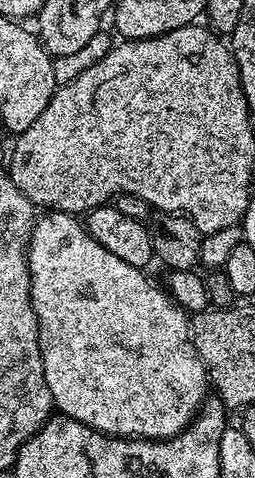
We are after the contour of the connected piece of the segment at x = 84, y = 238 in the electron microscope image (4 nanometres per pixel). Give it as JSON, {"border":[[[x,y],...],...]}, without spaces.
{"border":[[[54,210],[42,215],[45,216],[42,219],[40,216],[34,222],[33,236],[29,239],[29,288],[39,325],[39,349],[43,357],[47,389],[51,389],[54,408],[60,414],[87,425],[92,431],[102,431],[105,435],[118,439],[170,439],[175,437],[193,422],[193,418],[201,410],[201,404],[205,402],[207,392],[211,387],[209,372],[205,370],[189,332],[190,316],[182,311],[160,286],[157,288],[145,276],[146,272],[142,268],[127,265],[127,261],[119,261],[115,253],[107,253],[107,249],[103,249],[103,245],[99,245],[99,241],[91,237],[91,233],[78,216]]]}

